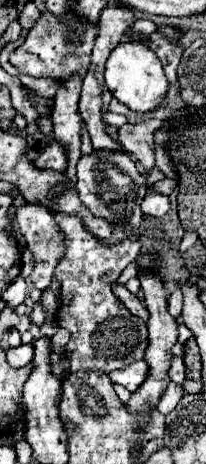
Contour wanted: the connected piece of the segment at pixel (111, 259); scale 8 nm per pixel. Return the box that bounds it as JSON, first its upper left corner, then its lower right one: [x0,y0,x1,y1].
[54,214,148,374]

